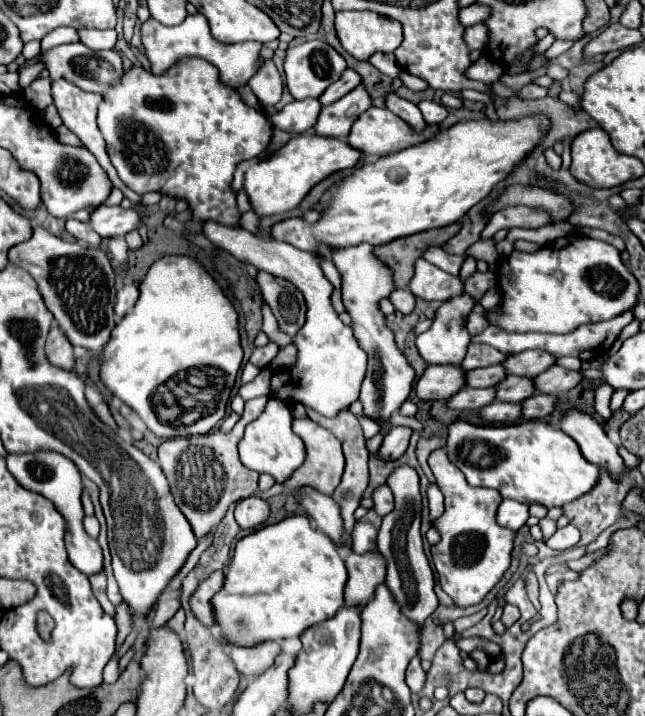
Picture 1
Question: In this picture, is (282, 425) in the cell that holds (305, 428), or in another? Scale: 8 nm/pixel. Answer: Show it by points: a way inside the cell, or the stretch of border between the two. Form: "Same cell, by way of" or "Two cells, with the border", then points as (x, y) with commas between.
Two cells, with the border (283, 485), (284, 480), (287, 480), (304, 463), (306, 457), (304, 441), (292, 430), (293, 417)

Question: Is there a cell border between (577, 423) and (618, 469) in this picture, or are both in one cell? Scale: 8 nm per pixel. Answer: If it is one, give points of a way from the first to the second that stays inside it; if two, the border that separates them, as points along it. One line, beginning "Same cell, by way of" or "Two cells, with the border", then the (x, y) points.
Same cell, by way of (612, 460)

